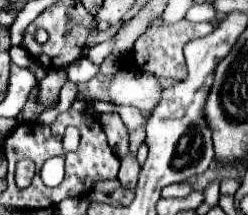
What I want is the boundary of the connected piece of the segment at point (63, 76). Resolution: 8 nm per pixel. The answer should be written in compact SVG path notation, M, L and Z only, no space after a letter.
M65 69L49 71L37 85L35 103L43 105L43 107L53 107L59 99L59 91L61 91L65 81L67 81L67 71Z

